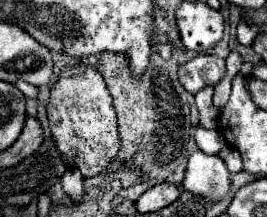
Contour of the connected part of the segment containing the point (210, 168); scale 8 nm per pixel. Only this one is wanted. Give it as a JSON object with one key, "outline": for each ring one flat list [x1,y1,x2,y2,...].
{"outline":[[195,151,187,163,183,189,197,195,221,199,229,193,229,169,217,155]]}

